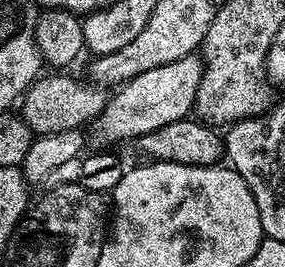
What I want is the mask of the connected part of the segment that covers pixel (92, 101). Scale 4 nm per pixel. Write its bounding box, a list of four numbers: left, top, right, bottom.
[18,73,110,136]

